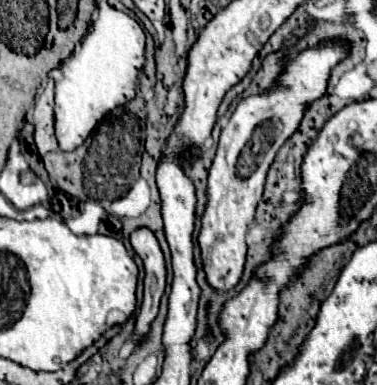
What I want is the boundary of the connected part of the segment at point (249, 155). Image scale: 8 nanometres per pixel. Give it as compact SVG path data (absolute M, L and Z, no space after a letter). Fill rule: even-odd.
M333 38L331 44L319 42L315 48L307 48L297 56L285 56L285 70L277 76L277 80L265 92L243 98L231 114L227 126L221 130L217 156L209 170L207 208L201 218L199 232L203 268L207 282L215 290L231 290L241 280L247 252L245 234L263 196L265 174L279 148L299 128L309 104L325 96L331 70L345 60L349 52L349 40Z

